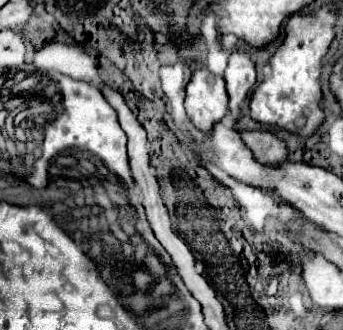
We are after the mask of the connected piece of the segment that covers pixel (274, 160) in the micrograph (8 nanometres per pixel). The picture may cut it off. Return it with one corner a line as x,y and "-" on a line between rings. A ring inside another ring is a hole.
237,129
237,133
245,139
245,145
253,151
255,159
263,165
279,167
287,161
289,149
285,141
281,141
275,131
243,131

